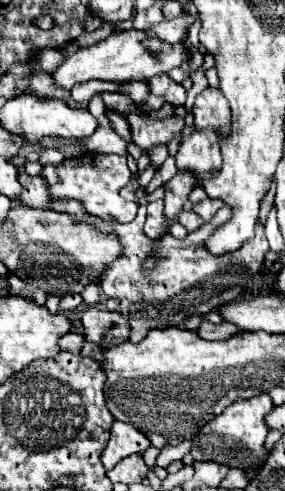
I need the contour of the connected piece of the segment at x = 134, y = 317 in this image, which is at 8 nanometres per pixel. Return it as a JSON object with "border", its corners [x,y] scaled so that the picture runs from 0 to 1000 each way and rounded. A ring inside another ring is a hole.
{"border":[[[70,348],[63,365],[84,381],[84,389],[70,397],[70,409],[84,418],[225,430],[225,434],[246,434],[267,450],[288,446],[288,450],[337,458],[365,475],[379,475],[379,470],[414,475],[414,483],[435,499],[435,519],[365,548],[365,556],[351,560],[351,585],[365,589],[372,605],[407,605],[421,613],[421,637],[435,646],[449,646],[449,658],[463,666],[463,674],[456,674],[463,695],[505,690],[526,670],[575,670],[575,666],[604,666],[604,662],[646,666],[667,646],[681,646],[681,642],[716,646],[723,637],[751,633],[779,617],[849,605],[856,593],[870,589],[870,580],[884,576],[891,560],[905,560],[919,552],[919,540],[933,532],[940,487],[926,479],[919,454],[905,454],[898,483],[877,487],[870,495],[856,495],[856,503],[842,503],[842,511],[821,511],[814,519],[730,519],[730,511],[716,503],[716,487],[730,487],[730,479],[744,479],[744,470],[758,470],[758,462],[786,458],[814,442],[814,422],[800,422],[800,418],[786,418],[737,450],[723,450],[702,466],[674,470],[660,483],[618,487],[604,479],[582,479],[568,491],[533,495],[498,470],[512,438],[477,438],[477,446],[442,458],[358,454],[358,446],[309,438],[288,426],[281,409],[175,401],[161,393],[161,369],[140,356],[98,360],[84,348]],[[512,519],[561,523],[554,544],[526,560],[505,560],[491,552],[491,540]],[[561,617],[596,617],[596,621],[561,621]]]}

